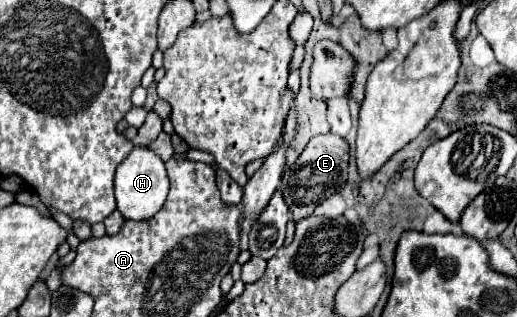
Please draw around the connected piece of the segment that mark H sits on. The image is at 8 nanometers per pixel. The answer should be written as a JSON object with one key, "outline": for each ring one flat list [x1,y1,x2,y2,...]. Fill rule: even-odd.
{"outline":[[134,147,122,165,116,169,114,179,114,195,116,209,128,221,146,221,158,213,168,195,168,175,164,169,164,161,148,147]]}

